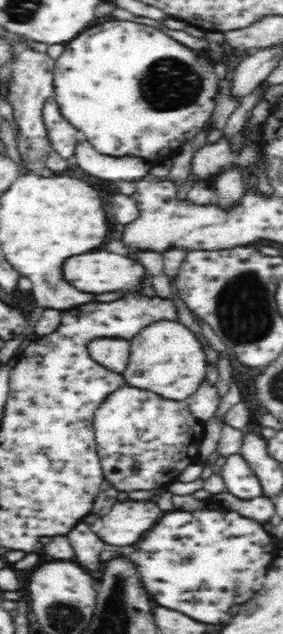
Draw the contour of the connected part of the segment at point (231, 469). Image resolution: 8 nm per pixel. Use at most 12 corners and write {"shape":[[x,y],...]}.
{"shape":[[240,453],[228,455],[220,474],[238,498],[263,495],[259,478]]}

